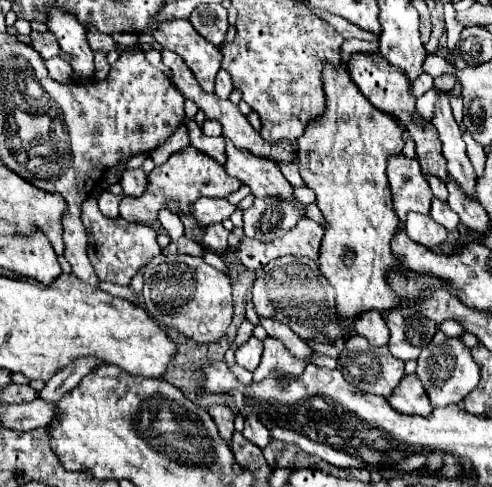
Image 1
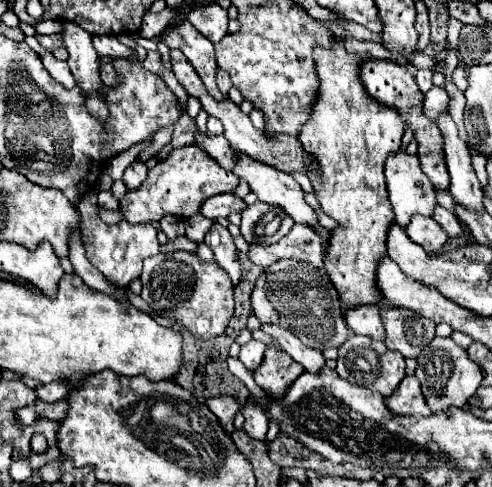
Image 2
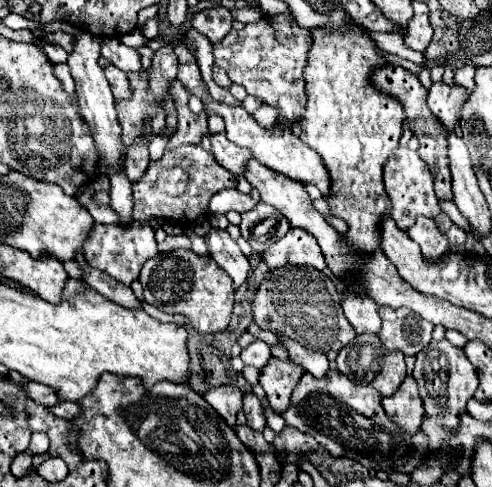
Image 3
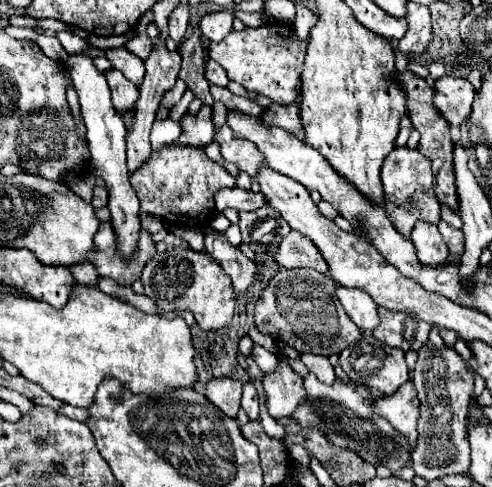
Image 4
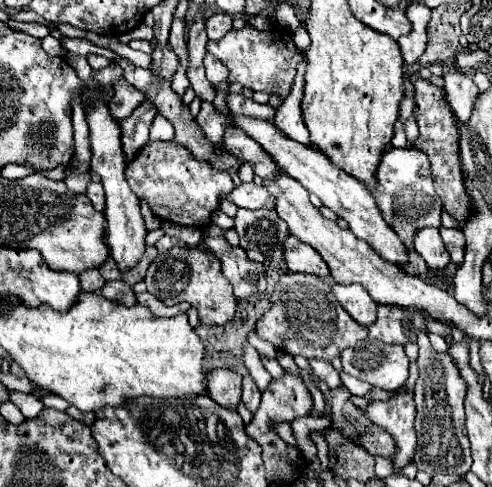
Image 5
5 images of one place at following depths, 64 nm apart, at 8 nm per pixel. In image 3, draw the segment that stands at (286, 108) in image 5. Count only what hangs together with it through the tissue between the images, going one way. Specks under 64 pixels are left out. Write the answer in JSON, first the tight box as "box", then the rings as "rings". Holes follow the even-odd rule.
{"box":[252,106,278,128],"rings":[[[260,106],[254,114],[252,114],[254,120],[258,120],[258,124],[262,128],[270,128],[270,126],[276,126],[278,124],[278,112],[270,106]]]}

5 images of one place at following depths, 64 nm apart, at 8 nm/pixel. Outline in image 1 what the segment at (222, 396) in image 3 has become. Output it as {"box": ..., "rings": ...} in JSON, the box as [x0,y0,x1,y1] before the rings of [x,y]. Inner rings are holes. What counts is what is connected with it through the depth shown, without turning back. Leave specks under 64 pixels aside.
{"box":[208,406,234,442],"rings":[[[212,406],[212,408],[208,410],[208,414],[210,414],[212,420],[216,422],[220,436],[222,436],[226,442],[230,442],[232,432],[234,432],[234,412],[232,412],[228,406]]]}

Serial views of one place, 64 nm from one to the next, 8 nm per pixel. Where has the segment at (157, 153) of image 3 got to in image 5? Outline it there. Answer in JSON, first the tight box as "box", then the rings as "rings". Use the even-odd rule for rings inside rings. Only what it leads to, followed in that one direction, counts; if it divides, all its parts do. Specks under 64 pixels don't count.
{"box":[150,116,174,140],"rings":[[[156,116],[150,126],[150,140],[172,140],[174,128],[170,120],[164,120],[164,116]]]}

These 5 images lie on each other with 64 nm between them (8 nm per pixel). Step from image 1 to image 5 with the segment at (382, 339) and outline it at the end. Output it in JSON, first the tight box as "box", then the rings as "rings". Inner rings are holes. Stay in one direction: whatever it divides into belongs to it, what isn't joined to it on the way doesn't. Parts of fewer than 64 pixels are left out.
{"box":[332,284,376,324],"rings":[[[334,284],[332,288],[334,296],[340,300],[340,304],[344,306],[344,310],[350,312],[350,316],[362,324],[374,324],[376,320],[376,302],[370,298],[370,294],[360,286],[360,284],[350,284],[350,286],[340,286]]]}

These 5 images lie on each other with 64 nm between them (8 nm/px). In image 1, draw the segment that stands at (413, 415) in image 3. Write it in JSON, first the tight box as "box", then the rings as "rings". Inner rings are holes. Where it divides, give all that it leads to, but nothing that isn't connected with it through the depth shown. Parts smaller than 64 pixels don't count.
{"box":[388,374,432,416],"rings":[[[416,374],[404,376],[398,388],[388,398],[390,406],[402,414],[418,414],[418,416],[430,416],[432,404],[428,400],[428,394]]]}

